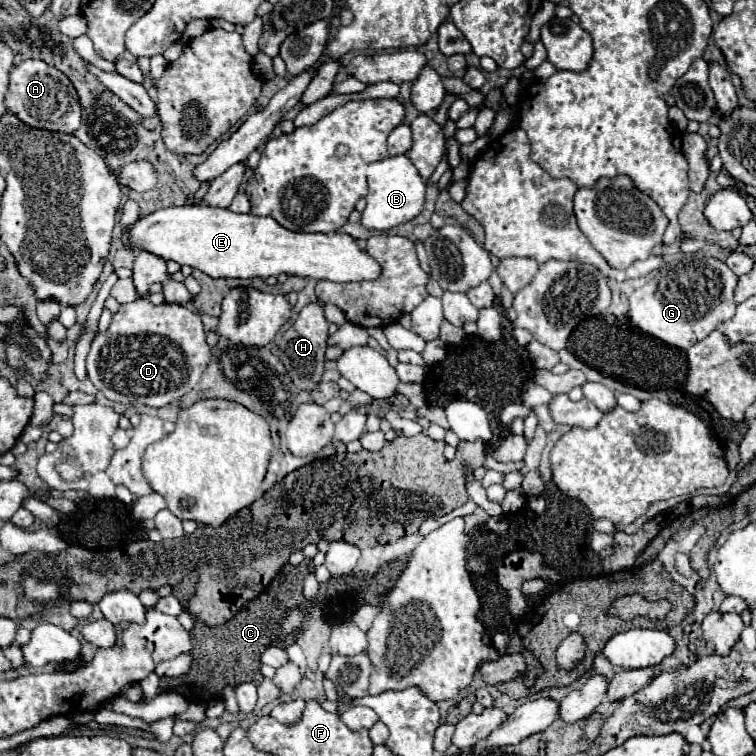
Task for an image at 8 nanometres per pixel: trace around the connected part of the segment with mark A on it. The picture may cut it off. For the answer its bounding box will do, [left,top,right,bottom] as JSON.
[5,59,81,133]

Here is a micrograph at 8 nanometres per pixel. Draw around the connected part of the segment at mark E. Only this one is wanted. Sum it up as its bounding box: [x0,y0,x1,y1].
[125,205,381,283]

